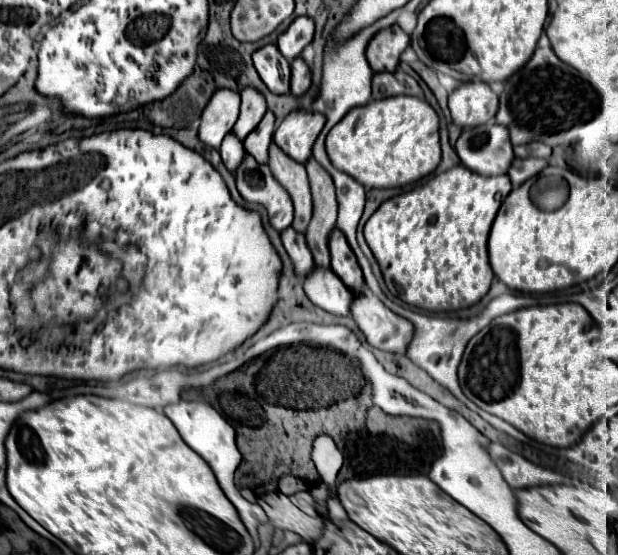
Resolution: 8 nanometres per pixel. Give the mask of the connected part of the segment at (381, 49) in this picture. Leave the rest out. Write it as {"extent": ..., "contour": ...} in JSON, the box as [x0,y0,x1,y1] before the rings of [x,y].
{"extent":[366,25,410,73],"contour":[[[398,25],[378,31],[366,47],[366,59],[372,71],[374,73],[394,71],[398,65],[400,53],[408,47],[408,43],[410,43],[410,37]]]}

